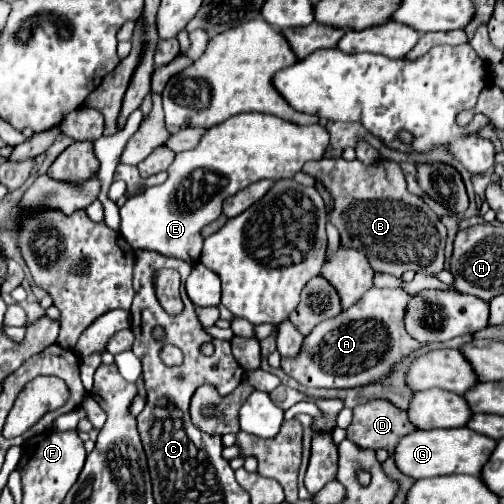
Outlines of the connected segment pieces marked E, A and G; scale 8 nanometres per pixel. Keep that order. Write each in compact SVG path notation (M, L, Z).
M260 112L236 114L226 122L212 126L194 150L176 154L174 162L168 168L168 180L164 184L152 186L144 190L140 196L128 198L128 202L120 208L120 234L126 238L126 242L132 248L154 250L194 264L202 252L200 230L222 214L224 198L234 196L248 184L262 178L270 178L270 180L292 178L296 172L302 170L306 162L324 158L328 146L330 146L330 134L322 124L298 126L292 124L290 120L280 120L272 114L260 114Z
M370 288L352 308L346 312L340 312L336 318L324 320L318 324L310 336L304 338L304 346L296 358L282 360L282 370L292 376L296 382L308 388L360 388L368 384L376 384L382 378L390 376L394 366L410 356L412 352L424 348L426 344L420 344L418 340L412 340L404 328L404 304L408 304L408 292L396 288Z
M468 426L454 428L454 430L416 430L404 436L396 446L396 466L412 478L434 478L446 474L480 476L496 444L498 444L496 440L472 432Z

